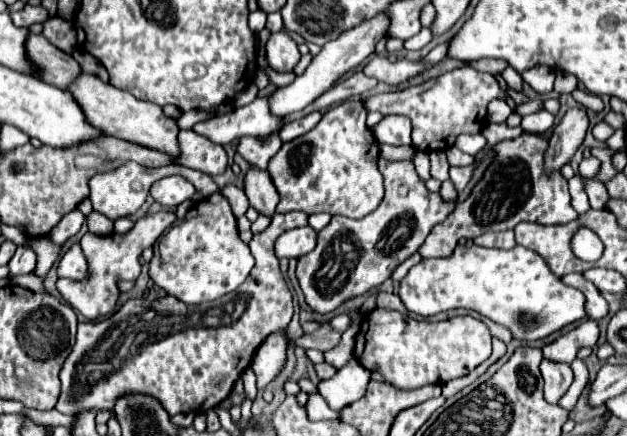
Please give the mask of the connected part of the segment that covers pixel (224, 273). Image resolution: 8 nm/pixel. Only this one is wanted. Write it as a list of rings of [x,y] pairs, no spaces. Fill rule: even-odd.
[[[219,191],[197,202],[183,220],[175,222],[169,230],[163,232],[163,236],[155,244],[155,254],[149,262],[149,278],[153,280],[155,286],[165,290],[169,296],[175,296],[185,304],[201,304],[201,302],[217,300],[237,290],[249,276],[251,268],[253,268],[253,256],[249,252],[249,246],[239,238],[237,220],[231,212],[228,200]],[[191,236],[213,236],[213,240],[193,240]]]

